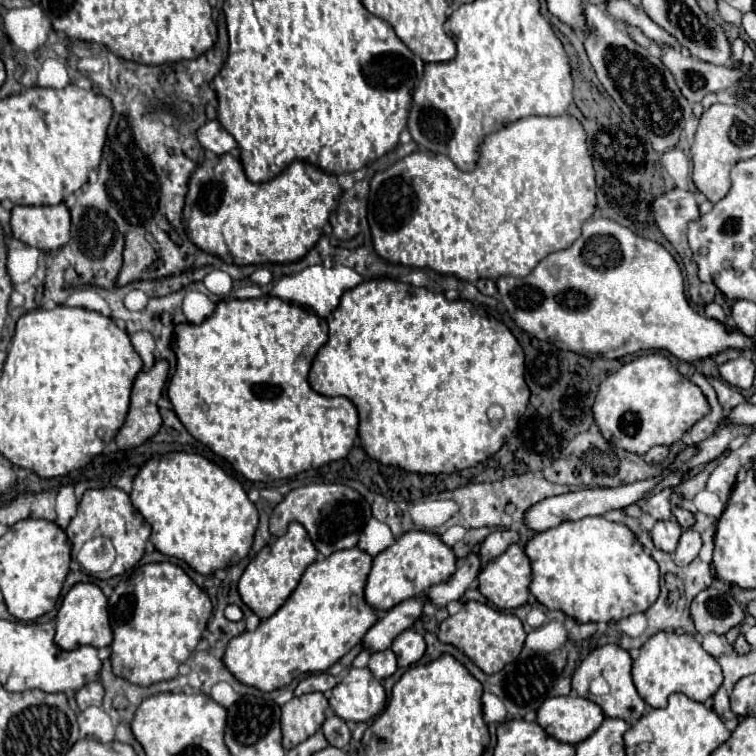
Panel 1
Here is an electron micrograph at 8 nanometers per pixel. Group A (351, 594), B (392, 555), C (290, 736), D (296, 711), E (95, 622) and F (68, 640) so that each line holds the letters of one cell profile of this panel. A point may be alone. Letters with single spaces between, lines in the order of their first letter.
A
B
C D
E F

